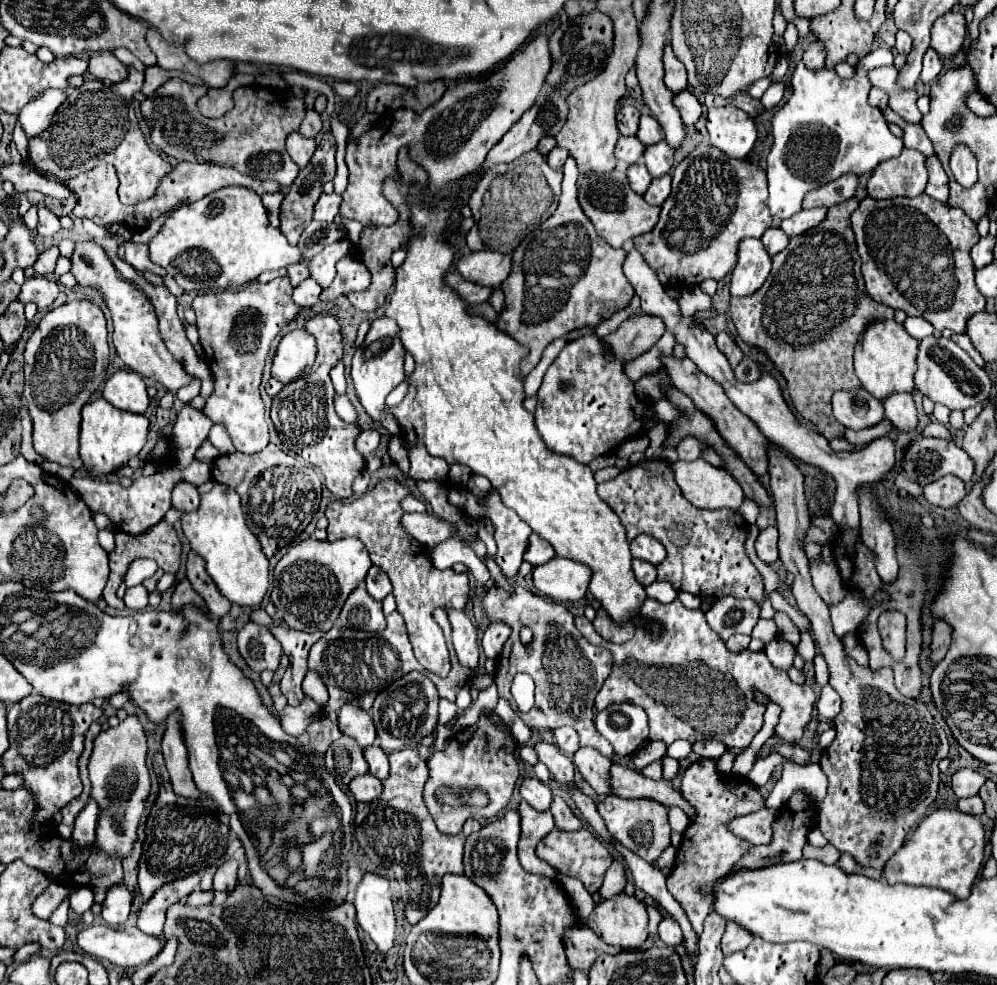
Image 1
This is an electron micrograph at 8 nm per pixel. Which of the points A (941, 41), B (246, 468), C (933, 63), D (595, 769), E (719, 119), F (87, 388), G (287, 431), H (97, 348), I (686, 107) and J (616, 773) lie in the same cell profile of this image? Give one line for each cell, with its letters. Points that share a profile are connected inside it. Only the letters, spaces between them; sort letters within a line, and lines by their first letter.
A
B
C
D
E
F H
G
I
J

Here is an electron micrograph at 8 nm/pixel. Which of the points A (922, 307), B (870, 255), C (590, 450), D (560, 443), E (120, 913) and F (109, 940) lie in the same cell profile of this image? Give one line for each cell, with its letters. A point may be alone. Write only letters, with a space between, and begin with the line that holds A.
A B
C D
E
F

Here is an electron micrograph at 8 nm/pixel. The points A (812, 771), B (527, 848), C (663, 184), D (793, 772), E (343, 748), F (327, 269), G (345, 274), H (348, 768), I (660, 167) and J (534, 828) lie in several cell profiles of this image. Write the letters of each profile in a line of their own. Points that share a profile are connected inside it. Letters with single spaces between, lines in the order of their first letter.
A D
B J
C
E H
F
G
I

